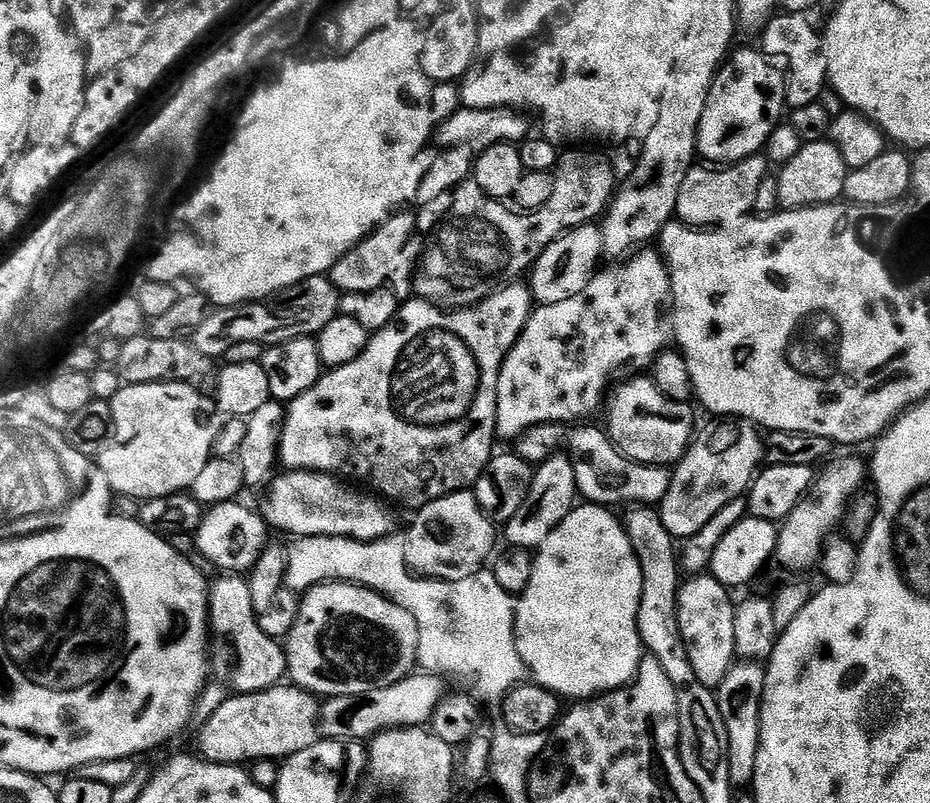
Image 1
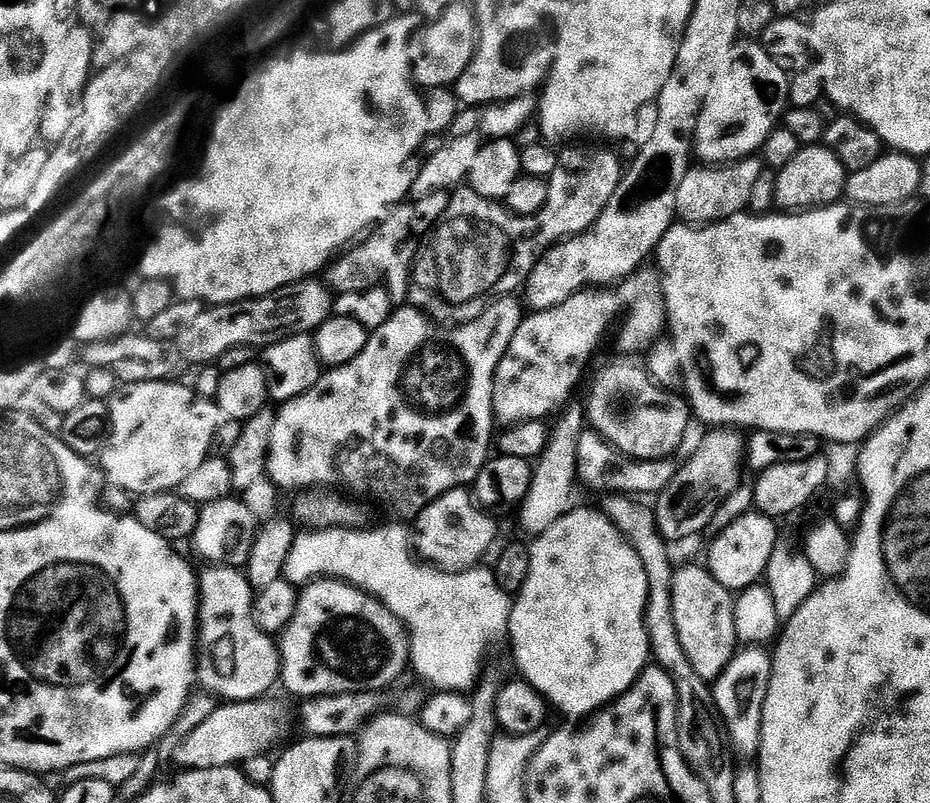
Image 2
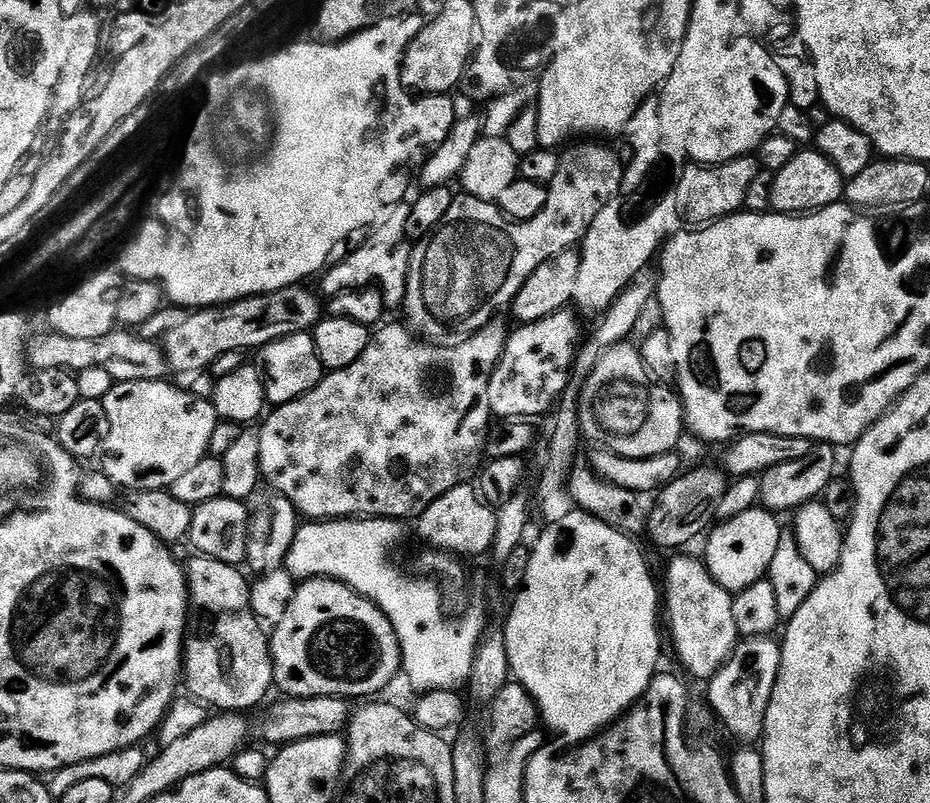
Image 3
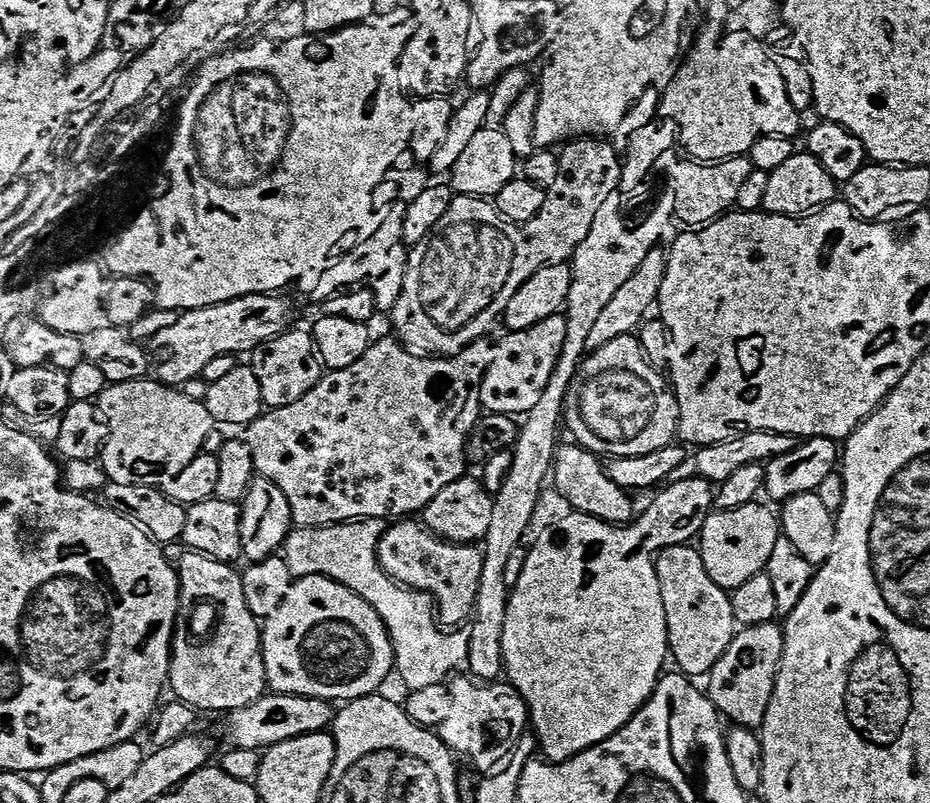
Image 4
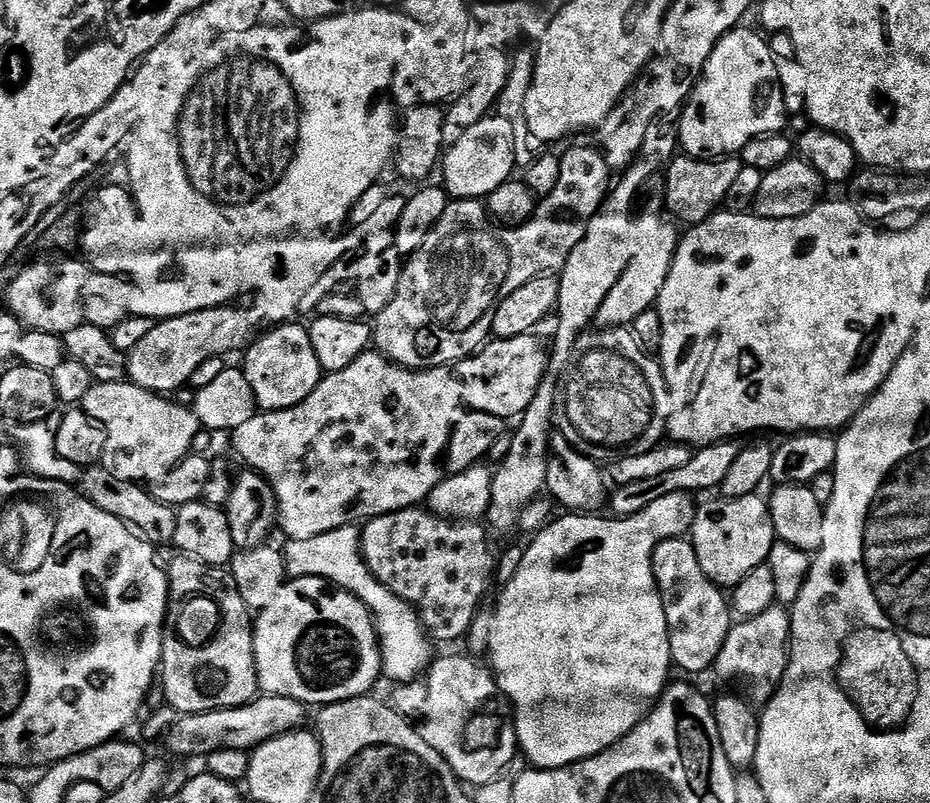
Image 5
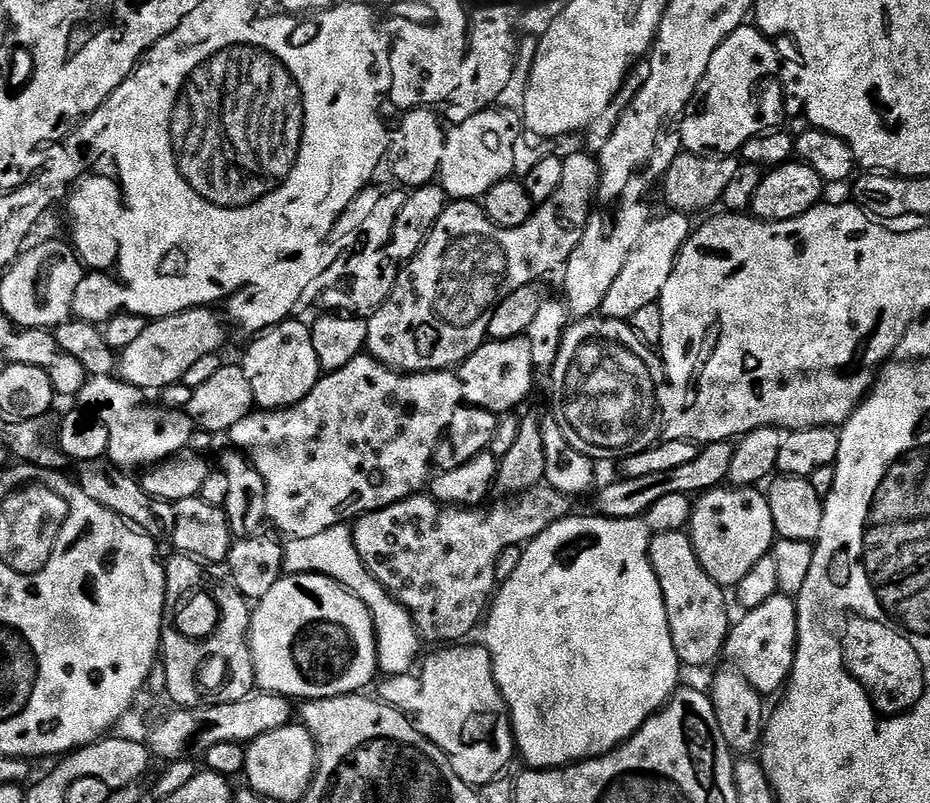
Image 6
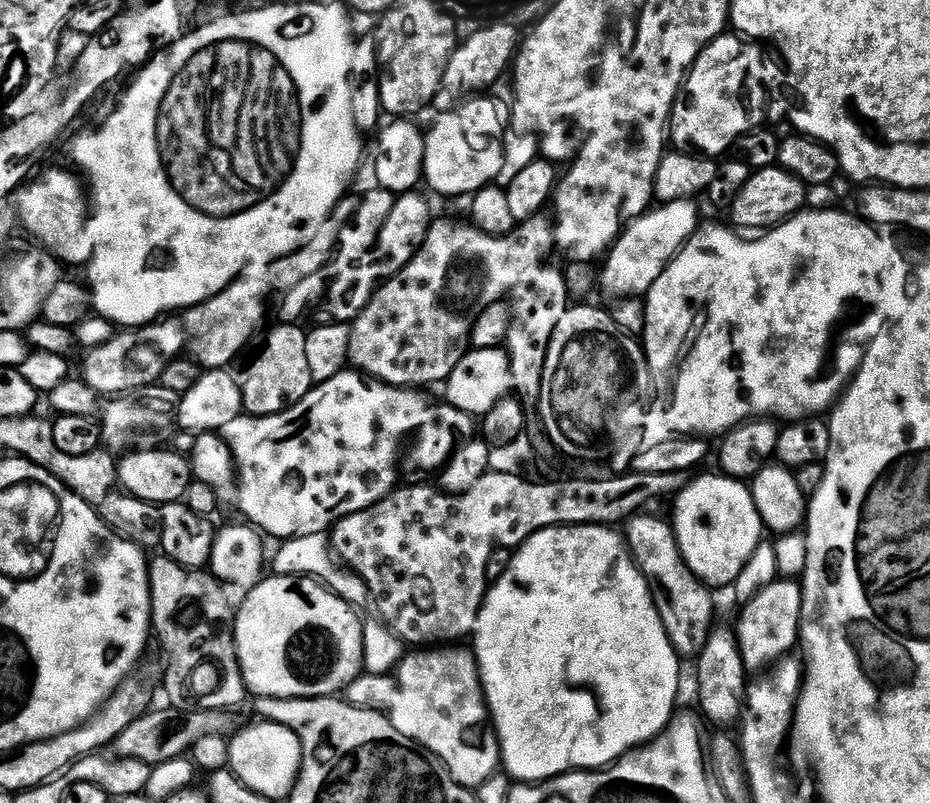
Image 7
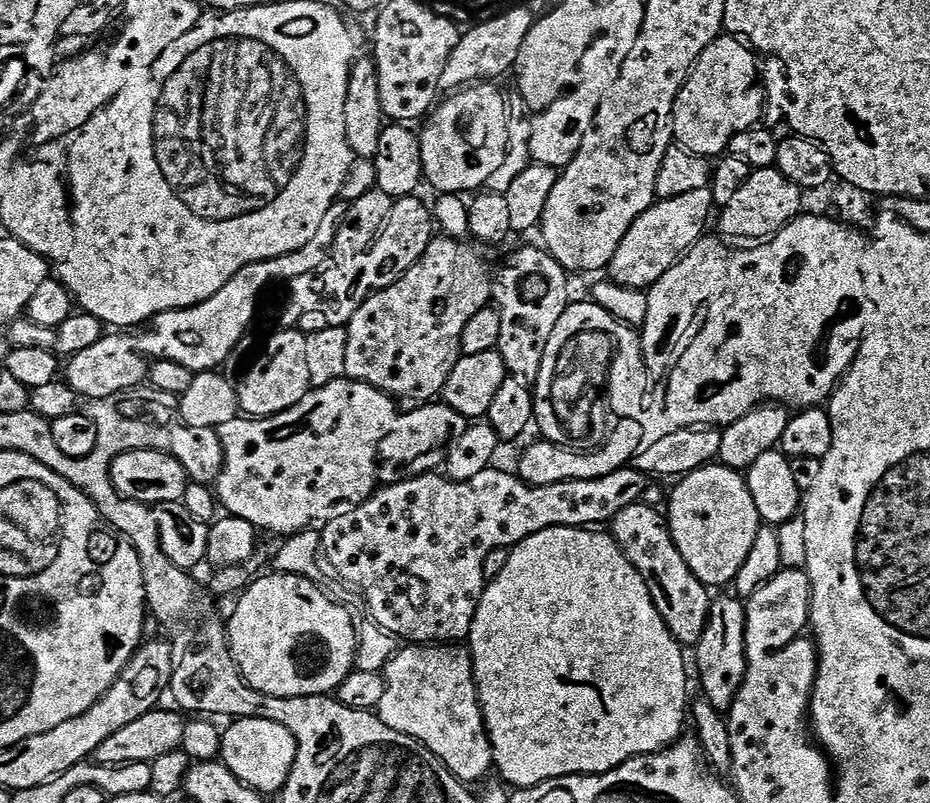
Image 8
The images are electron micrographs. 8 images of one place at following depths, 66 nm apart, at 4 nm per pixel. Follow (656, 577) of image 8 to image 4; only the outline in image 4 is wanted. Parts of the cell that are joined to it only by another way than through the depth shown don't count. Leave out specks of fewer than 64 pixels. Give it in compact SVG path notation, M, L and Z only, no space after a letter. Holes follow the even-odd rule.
M688 544L661 547L654 561L664 603L671 659L676 659L685 677L707 677L722 654L726 654L738 631L731 595L706 574L706 566L695 547Z

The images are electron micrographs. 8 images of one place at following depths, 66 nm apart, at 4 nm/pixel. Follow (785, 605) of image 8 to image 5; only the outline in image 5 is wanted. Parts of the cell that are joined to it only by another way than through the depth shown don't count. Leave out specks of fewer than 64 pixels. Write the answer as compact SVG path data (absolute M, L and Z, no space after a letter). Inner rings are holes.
M784 606L767 608L762 614L733 623L714 665L724 680L748 680L751 703L763 706L772 699L788 668L788 650L792 639L792 618Z

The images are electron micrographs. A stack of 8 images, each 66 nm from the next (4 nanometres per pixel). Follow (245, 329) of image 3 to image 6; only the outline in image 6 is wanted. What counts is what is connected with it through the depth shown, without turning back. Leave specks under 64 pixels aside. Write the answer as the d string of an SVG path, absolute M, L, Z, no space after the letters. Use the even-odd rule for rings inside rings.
M208 306L188 308L186 311L173 316L153 319L146 326L146 330L142 330L142 335L139 338L118 352L119 379L137 390L168 388L171 384L179 385L184 379L186 370L190 370L190 366L194 366L194 362L198 362L207 356L215 356L221 351L219 348L224 344L224 324L212 311L213 309Z

